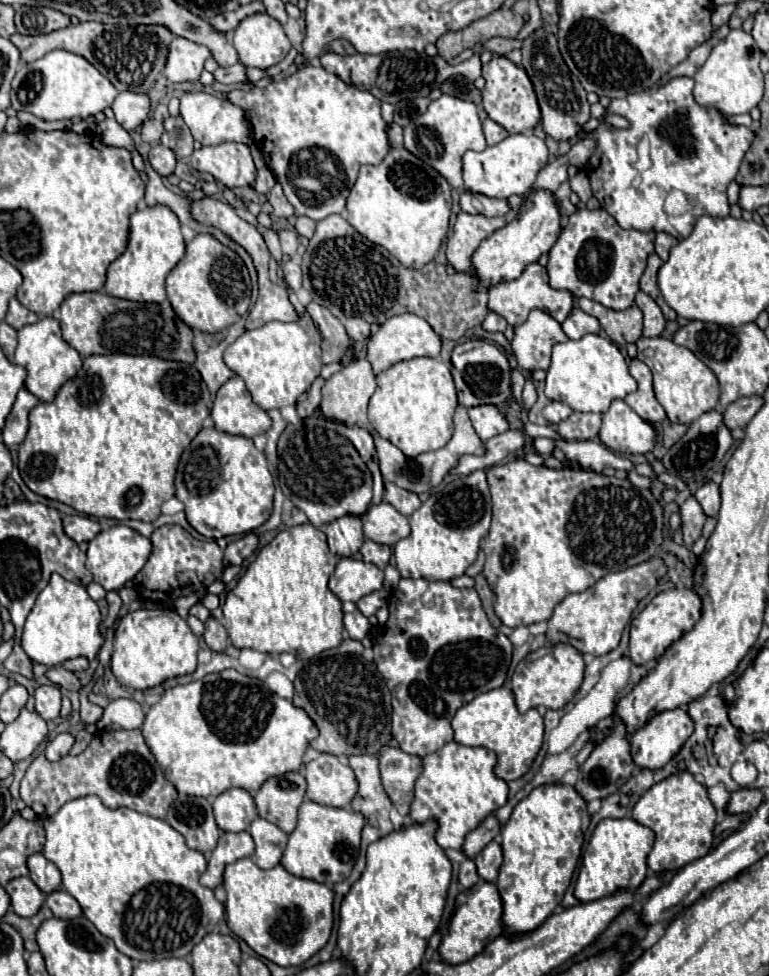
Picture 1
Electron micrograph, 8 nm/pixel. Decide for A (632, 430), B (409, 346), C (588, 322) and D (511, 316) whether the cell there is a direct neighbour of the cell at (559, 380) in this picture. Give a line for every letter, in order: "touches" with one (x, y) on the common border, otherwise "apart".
A: touches (611, 402)
B: apart
C: touches (583, 336)
D: apart

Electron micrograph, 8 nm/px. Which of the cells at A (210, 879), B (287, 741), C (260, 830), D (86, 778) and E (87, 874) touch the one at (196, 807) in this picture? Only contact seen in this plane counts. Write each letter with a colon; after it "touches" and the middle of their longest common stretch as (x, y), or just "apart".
A: touches (216, 844)
B: touches (195, 796)
C: apart
D: touches (170, 805)
E: touches (184, 838)

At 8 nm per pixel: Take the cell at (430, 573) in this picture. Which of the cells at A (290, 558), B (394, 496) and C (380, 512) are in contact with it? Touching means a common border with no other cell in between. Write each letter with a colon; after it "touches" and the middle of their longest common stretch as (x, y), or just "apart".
A: apart
B: touches (417, 508)
C: touches (405, 536)

